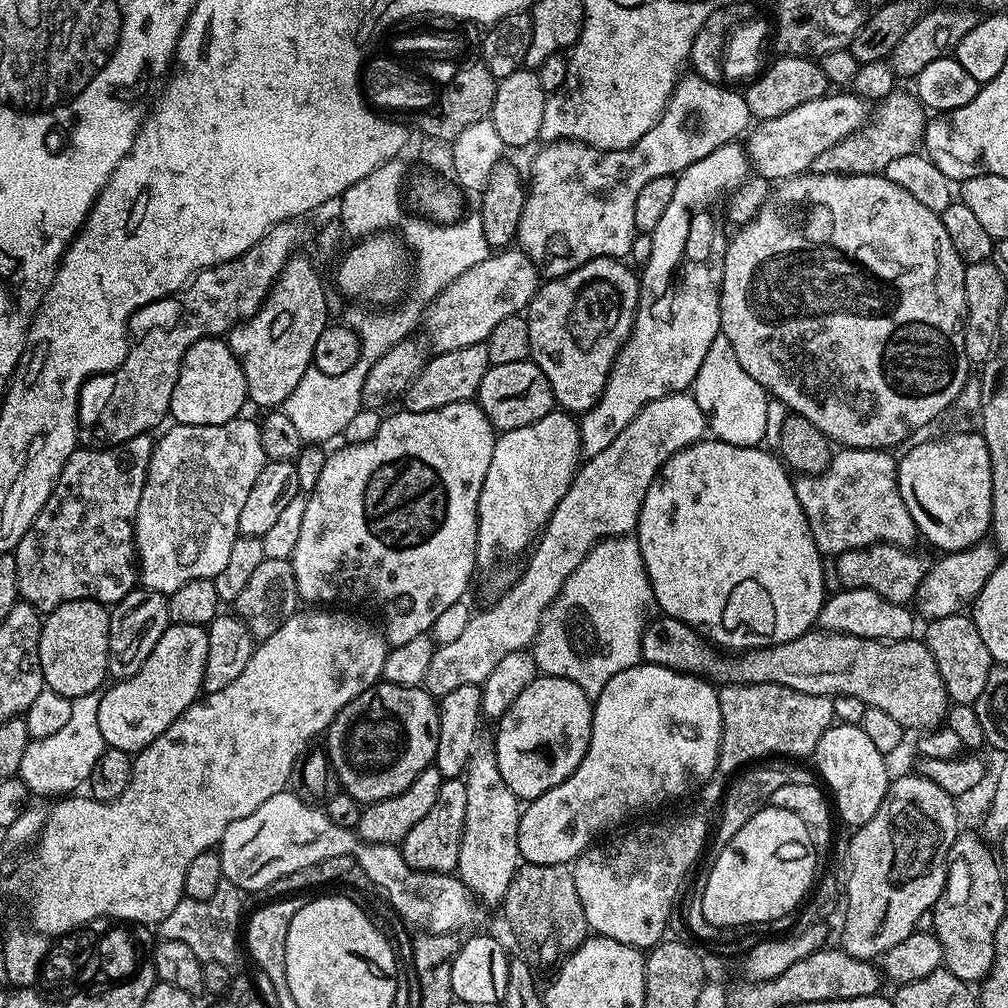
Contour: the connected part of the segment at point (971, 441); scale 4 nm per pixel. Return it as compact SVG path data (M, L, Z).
M979 431L956 432L945 440L928 440L925 444L916 444L903 457L899 457L896 465L896 477L898 478L898 490L902 494L902 502L906 502L906 510L910 510L910 518L914 518L916 531L921 537L924 536L936 548L941 548L941 553L961 552L970 546L981 543L989 535L992 526L992 483L990 482L990 450L986 450L986 438Z

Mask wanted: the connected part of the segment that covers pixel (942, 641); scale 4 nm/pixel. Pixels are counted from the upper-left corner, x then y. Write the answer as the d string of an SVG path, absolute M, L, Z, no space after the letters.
M971 615L938 618L927 627L922 640L928 645L930 654L934 654L934 662L938 662L938 674L942 674L949 701L952 704L975 705L982 690L986 690L986 678L990 678L994 661L990 650L986 650L986 642L982 642L982 634L978 634Z

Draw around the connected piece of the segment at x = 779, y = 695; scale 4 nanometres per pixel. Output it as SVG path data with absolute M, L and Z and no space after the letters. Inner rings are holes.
M729 684L719 689L720 709L722 710L722 738L720 739L721 773L735 773L753 762L765 758L804 758L811 757L818 746L818 738L834 723L832 697L818 694L802 694L781 684Z

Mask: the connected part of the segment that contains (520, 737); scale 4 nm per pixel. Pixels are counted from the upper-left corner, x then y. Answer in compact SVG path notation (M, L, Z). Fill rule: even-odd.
M543 674L537 675L536 680L514 698L514 706L510 706L495 725L494 747L502 782L506 782L517 800L538 799L580 765L590 742L592 706L593 701L578 682Z

